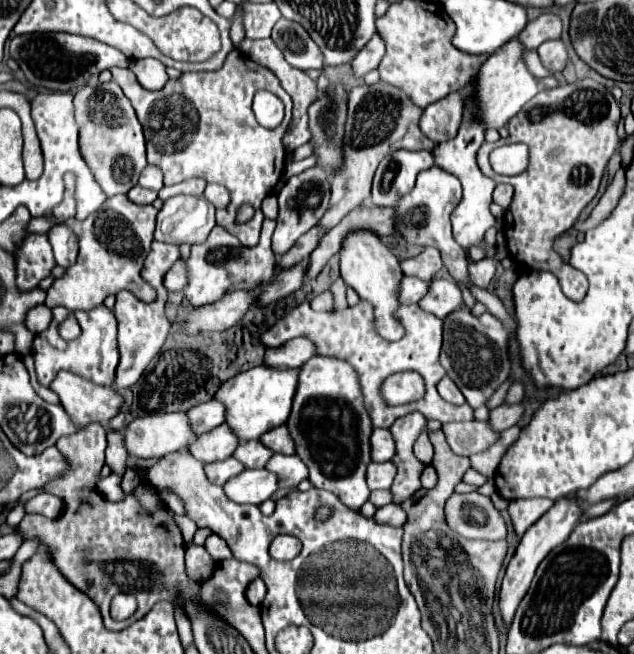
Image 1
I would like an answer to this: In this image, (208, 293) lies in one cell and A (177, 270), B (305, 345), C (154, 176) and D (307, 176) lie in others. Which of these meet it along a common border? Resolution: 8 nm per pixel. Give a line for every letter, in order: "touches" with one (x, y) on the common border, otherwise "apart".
A: touches (187, 275)
B: apart
C: apart
D: touches (272, 238)

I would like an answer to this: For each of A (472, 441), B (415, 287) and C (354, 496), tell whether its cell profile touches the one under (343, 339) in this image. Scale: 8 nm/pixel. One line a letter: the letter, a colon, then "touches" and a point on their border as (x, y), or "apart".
A: touches (457, 421)
B: touches (408, 304)
C: touches (358, 383)

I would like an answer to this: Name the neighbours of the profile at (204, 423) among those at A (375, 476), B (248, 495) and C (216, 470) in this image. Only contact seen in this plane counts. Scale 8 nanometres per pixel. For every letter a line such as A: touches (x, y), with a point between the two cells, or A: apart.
A: apart
B: apart
C: apart

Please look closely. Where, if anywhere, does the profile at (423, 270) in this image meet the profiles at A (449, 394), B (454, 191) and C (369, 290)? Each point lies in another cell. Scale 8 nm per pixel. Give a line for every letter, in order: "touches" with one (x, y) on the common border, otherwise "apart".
A: apart
B: touches (439, 253)
C: touches (400, 268)

